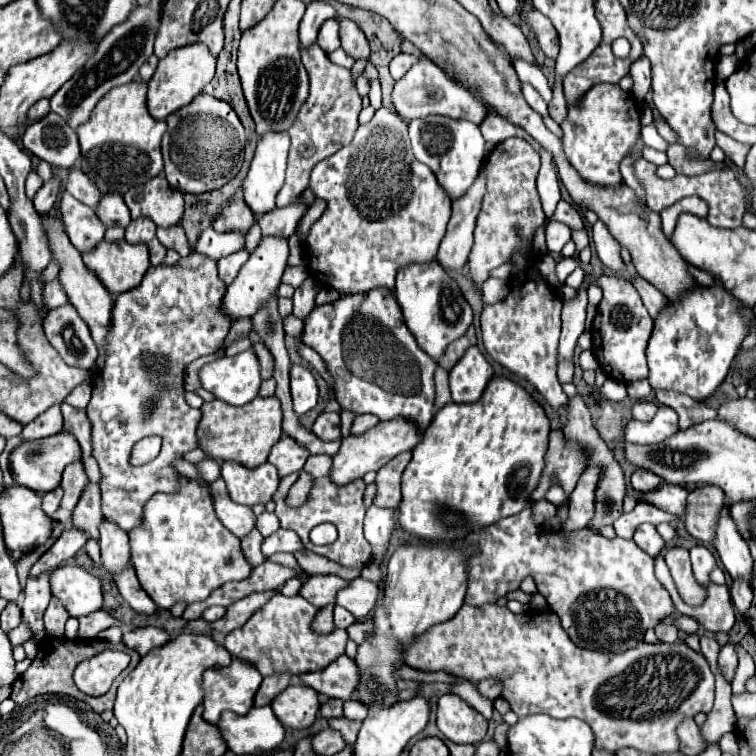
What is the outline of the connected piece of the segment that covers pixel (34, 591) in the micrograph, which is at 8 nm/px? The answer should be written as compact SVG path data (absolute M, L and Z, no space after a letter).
M48 574L38 576L34 580L28 580L24 588L24 604L22 604L22 620L32 630L32 640L40 642L44 638L44 610L50 602L50 584Z

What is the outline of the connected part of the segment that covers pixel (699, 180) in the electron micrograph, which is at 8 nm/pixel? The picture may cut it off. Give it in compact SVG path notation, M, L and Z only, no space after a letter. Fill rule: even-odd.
M644 158L636 162L636 174L646 190L646 204L652 212L662 212L664 208L672 206L674 202L682 200L684 196L698 196L708 204L706 220L710 222L710 226L716 226L716 228L742 226L742 218L744 218L744 212L748 208L748 194L746 194L748 190L738 182L738 178L730 166L716 168L716 170L704 172L700 176L674 176L672 180L660 180L654 174L654 170L656 170L656 166L646 162Z

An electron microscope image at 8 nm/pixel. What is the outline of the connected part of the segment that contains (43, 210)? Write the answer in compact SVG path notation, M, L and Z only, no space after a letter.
M52 178L48 184L44 184L44 186L38 190L38 194L36 194L36 198L34 198L34 208L36 208L36 212L38 212L40 216L46 216L46 214L52 210L54 202L56 202L58 190L60 190L60 180L58 180L58 178Z

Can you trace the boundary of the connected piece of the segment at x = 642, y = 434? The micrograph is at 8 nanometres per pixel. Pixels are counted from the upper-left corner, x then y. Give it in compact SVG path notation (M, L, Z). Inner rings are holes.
M660 406L650 422L640 422L636 418L628 420L624 436L628 442L634 444L658 444L676 430L678 430L678 414L672 408Z

